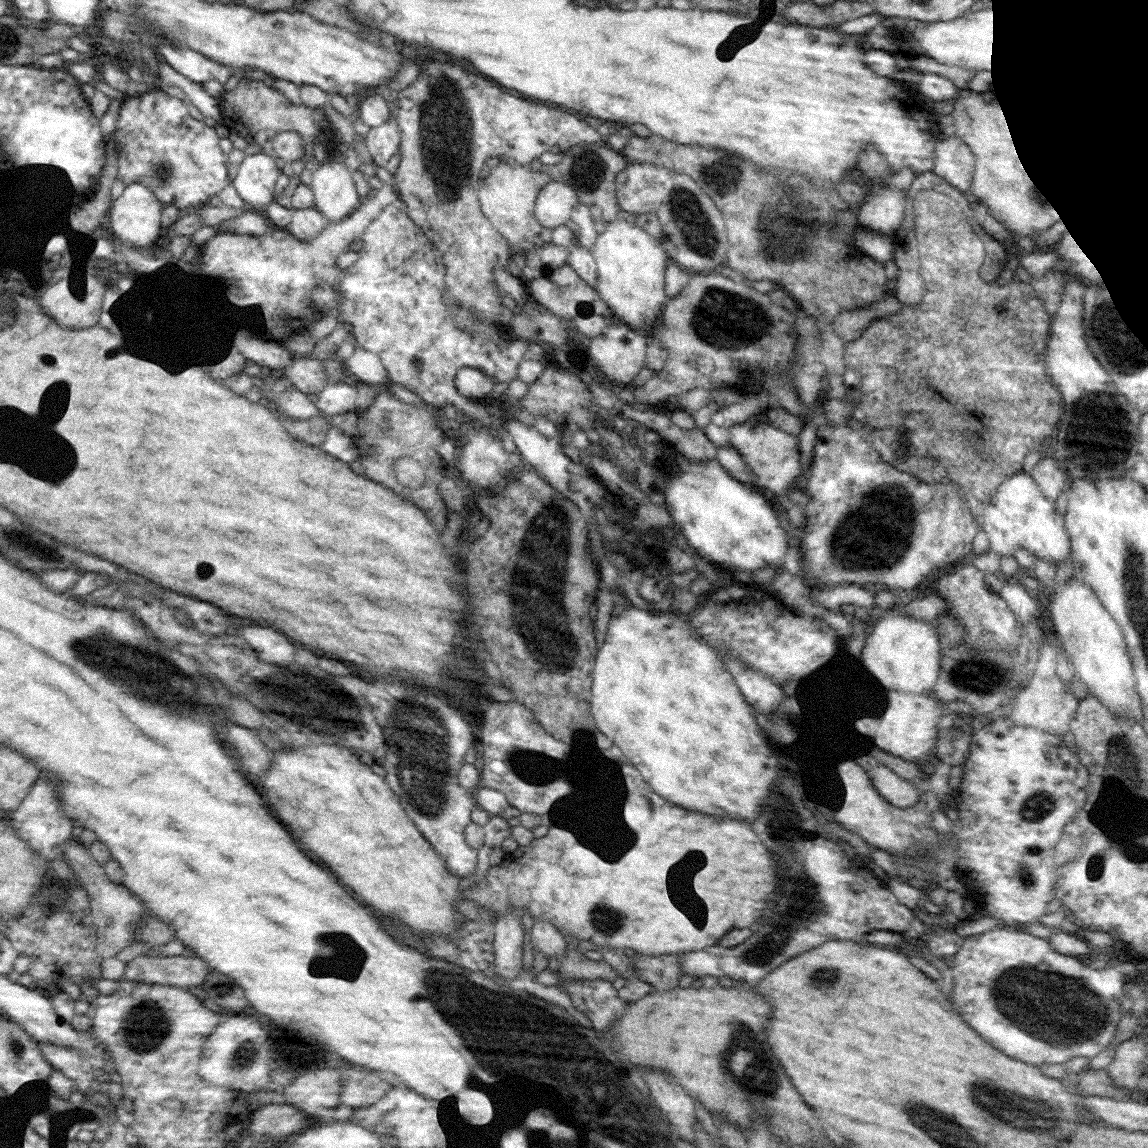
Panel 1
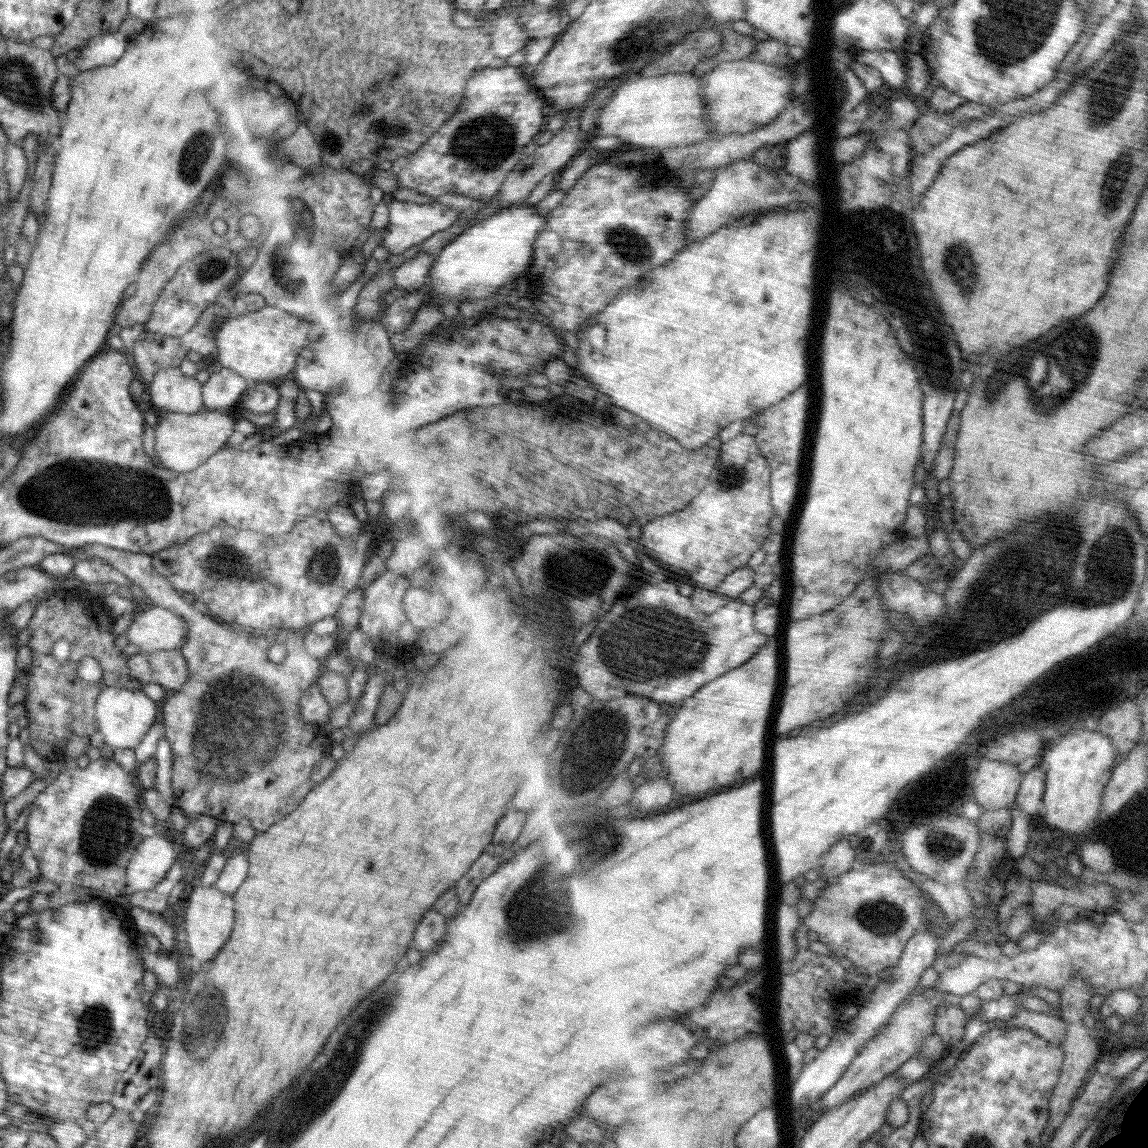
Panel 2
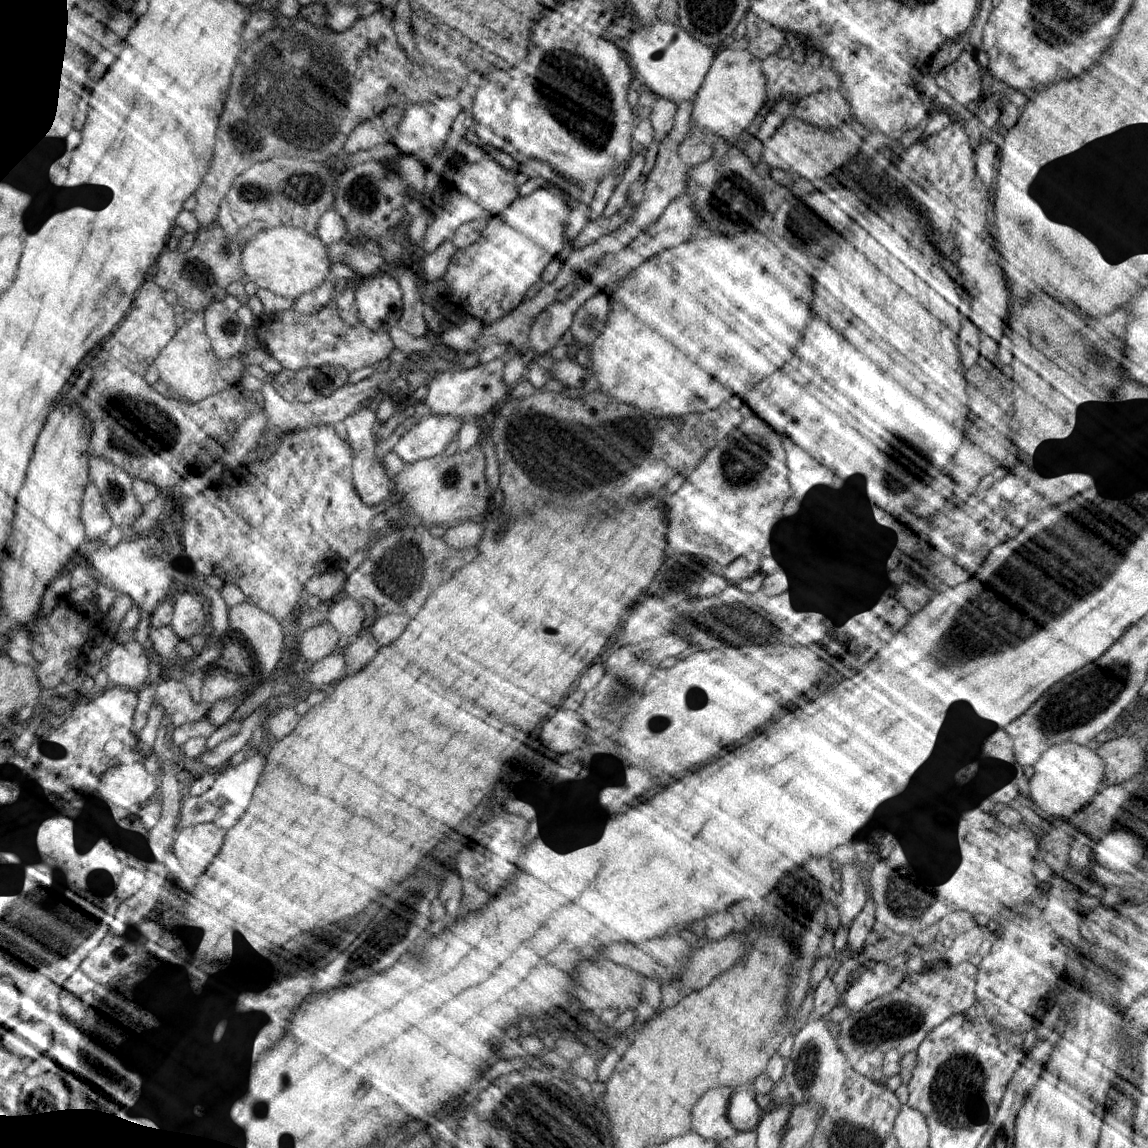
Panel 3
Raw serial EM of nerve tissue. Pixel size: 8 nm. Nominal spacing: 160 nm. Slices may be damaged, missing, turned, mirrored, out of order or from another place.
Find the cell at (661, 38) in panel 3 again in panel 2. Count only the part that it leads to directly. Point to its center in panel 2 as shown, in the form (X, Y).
(655, 109)

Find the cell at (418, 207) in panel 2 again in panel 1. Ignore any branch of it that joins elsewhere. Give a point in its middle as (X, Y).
(774, 461)

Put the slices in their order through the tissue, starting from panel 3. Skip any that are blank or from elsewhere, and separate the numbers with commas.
3, 1, 2

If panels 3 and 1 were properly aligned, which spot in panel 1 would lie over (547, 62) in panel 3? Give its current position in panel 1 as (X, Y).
(895, 482)

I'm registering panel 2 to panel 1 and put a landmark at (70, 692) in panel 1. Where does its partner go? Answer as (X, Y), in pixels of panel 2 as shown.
(553, 977)

